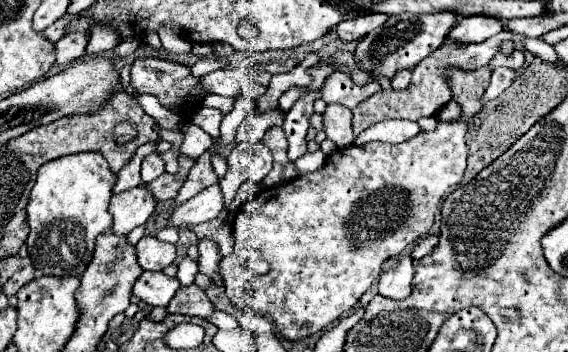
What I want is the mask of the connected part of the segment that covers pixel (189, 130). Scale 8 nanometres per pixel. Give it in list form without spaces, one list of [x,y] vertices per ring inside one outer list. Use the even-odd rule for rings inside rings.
[[[187,122],[183,126],[183,144],[181,144],[181,152],[189,158],[199,158],[203,152],[207,152],[213,146],[213,138],[209,134],[205,134],[199,126],[195,126],[193,122]]]

